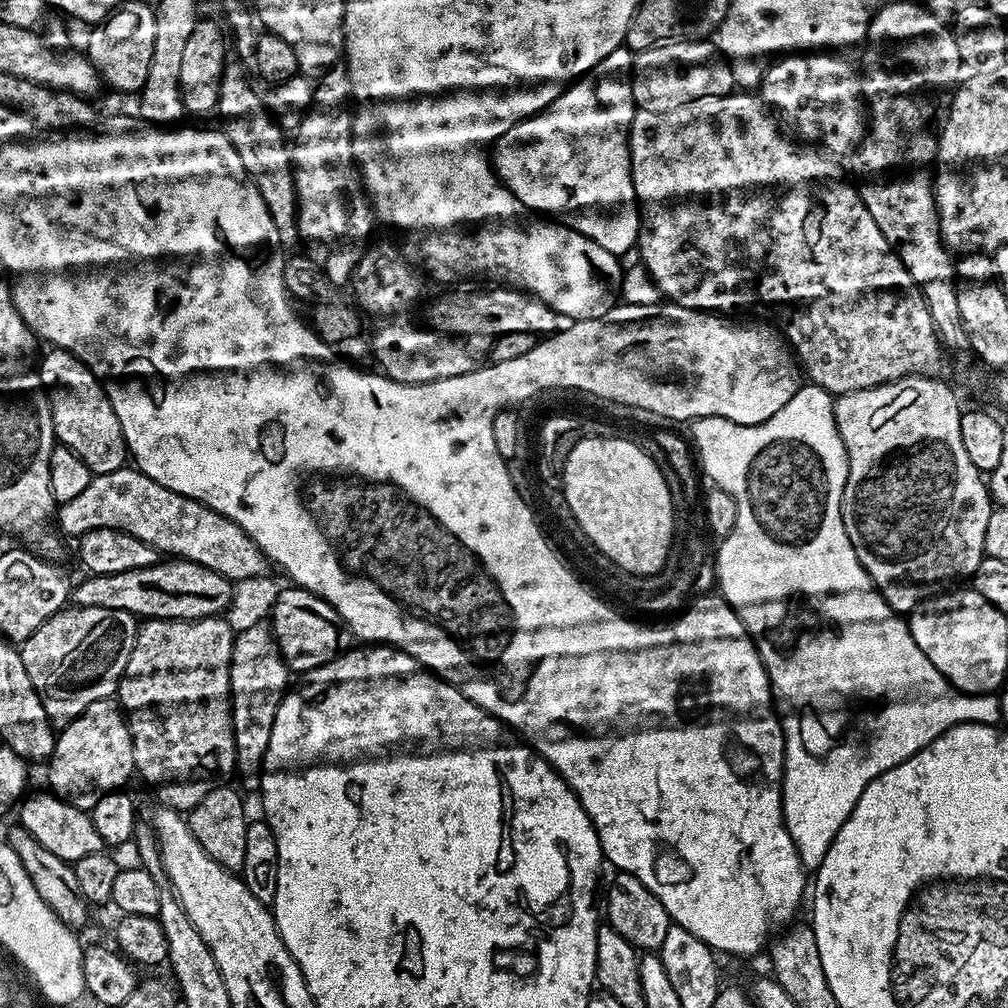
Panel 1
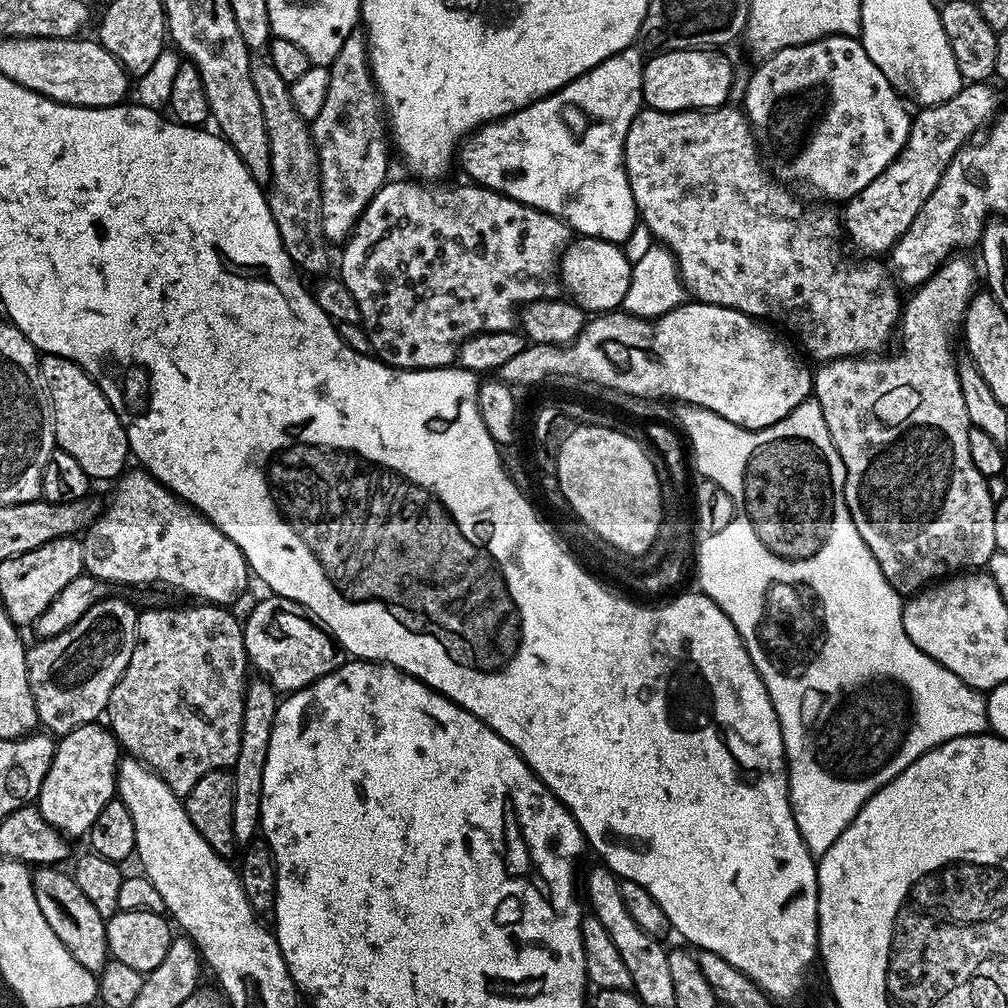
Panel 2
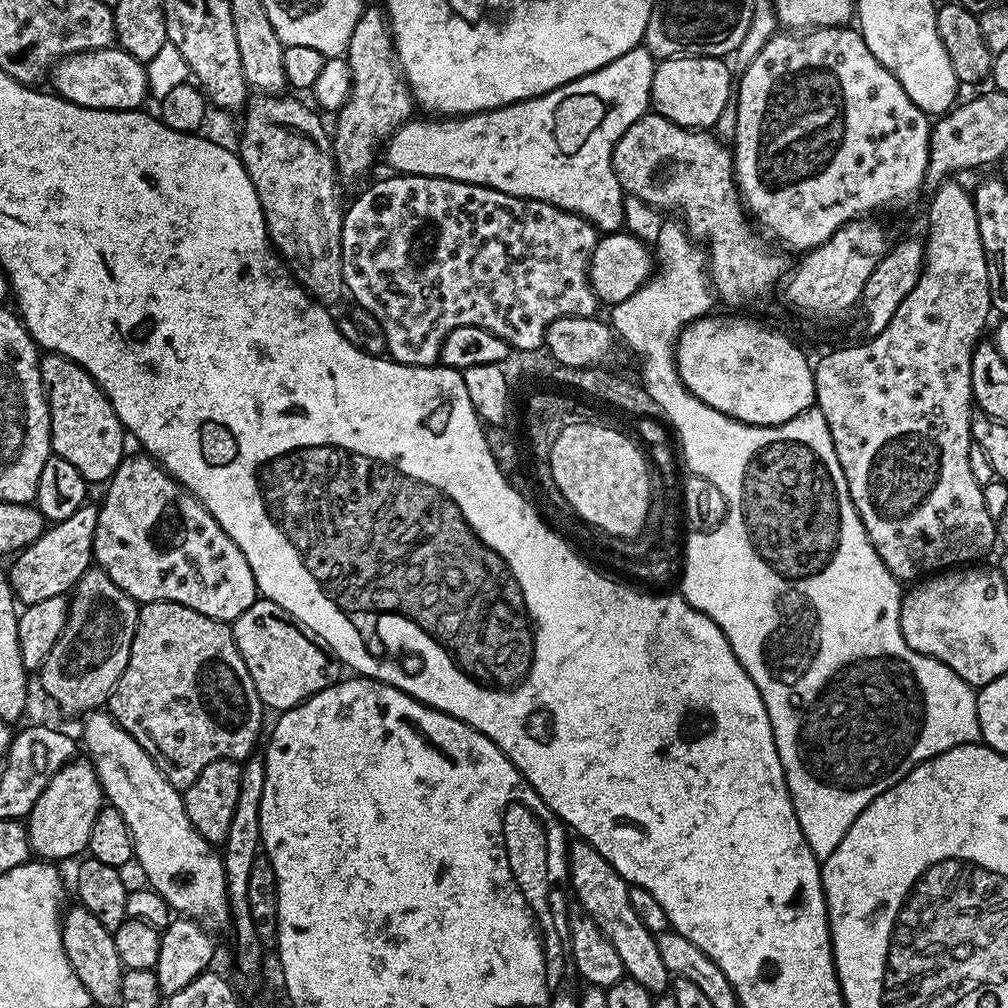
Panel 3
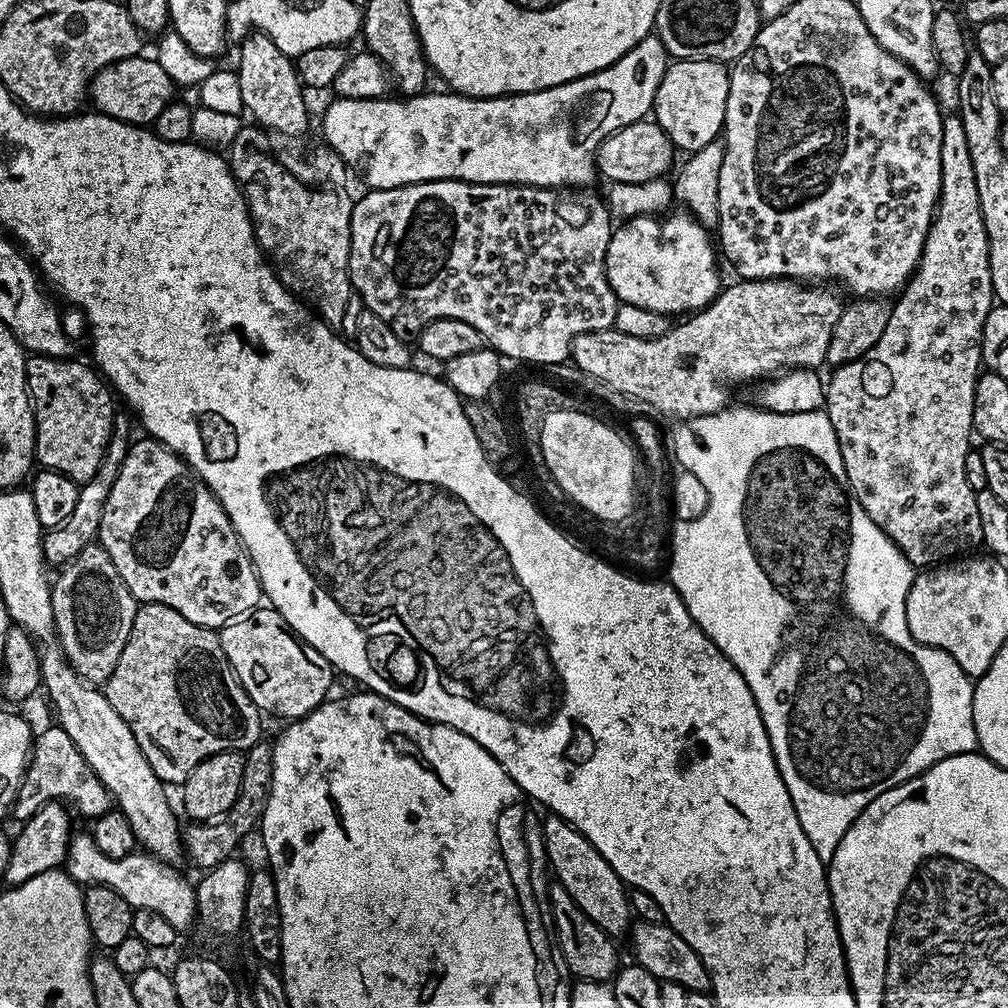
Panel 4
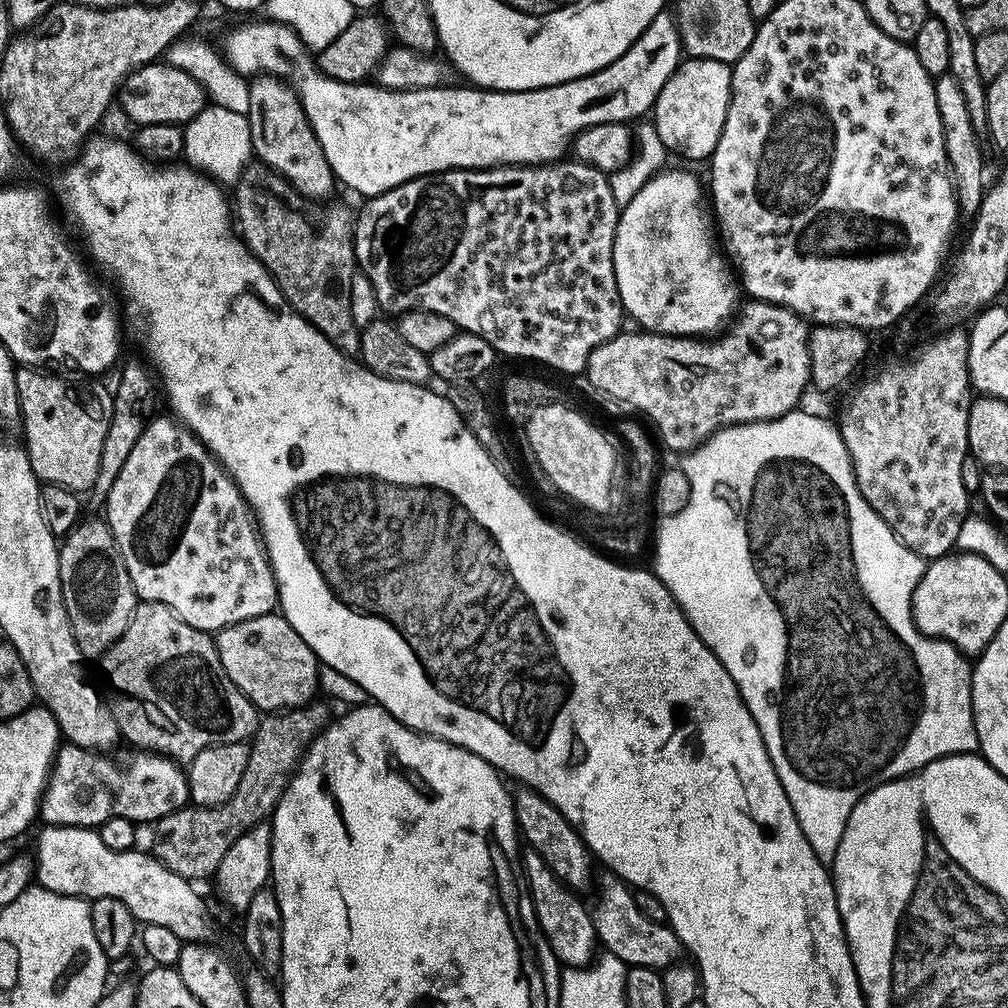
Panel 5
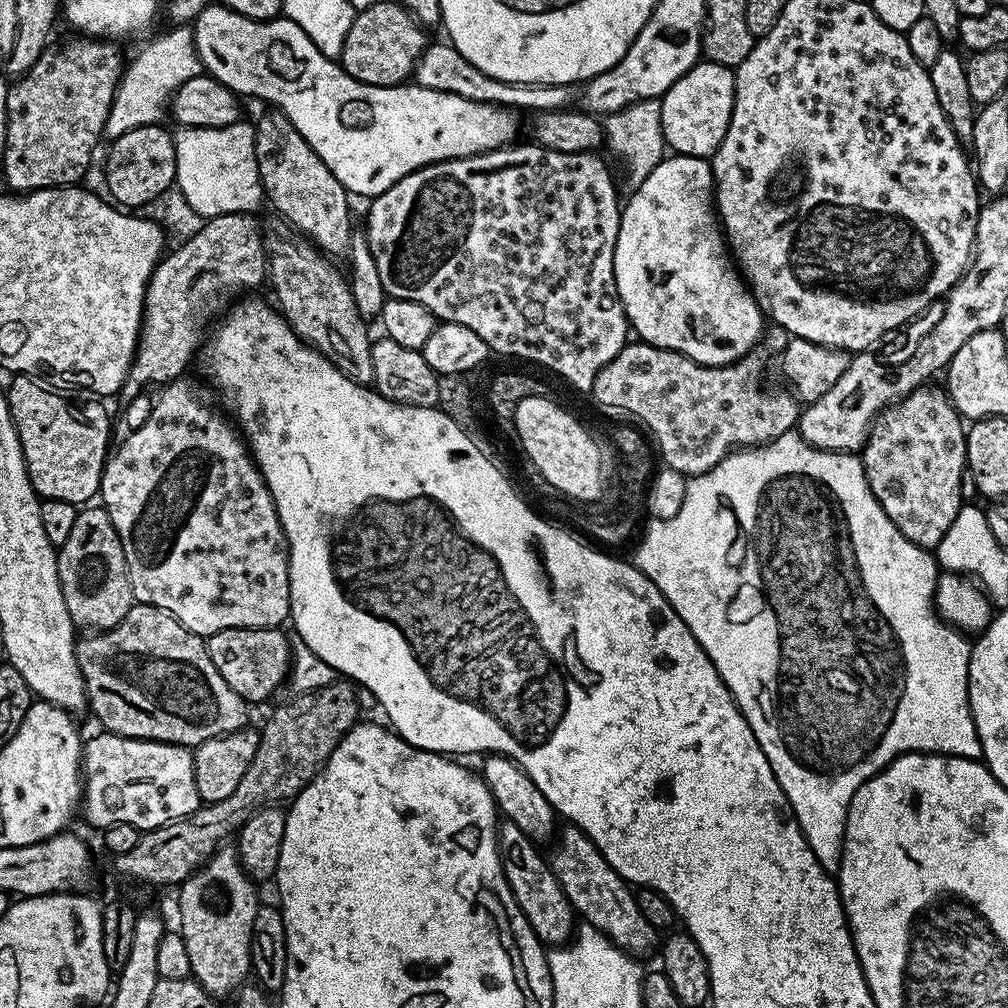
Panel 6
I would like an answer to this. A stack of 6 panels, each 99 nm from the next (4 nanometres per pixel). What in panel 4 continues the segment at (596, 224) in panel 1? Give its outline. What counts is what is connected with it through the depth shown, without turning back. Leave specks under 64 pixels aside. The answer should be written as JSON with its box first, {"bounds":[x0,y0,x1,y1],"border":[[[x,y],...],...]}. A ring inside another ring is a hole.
{"bounds":[324,34,670,190],"border":[[[650,34],[642,42],[638,42],[622,58],[618,58],[610,66],[592,72],[588,76],[580,76],[565,84],[553,88],[543,88],[537,92],[518,92],[510,96],[462,96],[451,91],[417,94],[400,100],[341,100],[333,99],[333,104],[324,112],[324,136],[327,147],[337,152],[349,169],[357,168],[362,179],[368,183],[369,189],[397,188],[403,184],[417,184],[427,180],[465,180],[471,184],[523,184],[529,188],[558,188],[561,190],[580,190],[592,179],[597,179],[596,151],[607,136],[614,134],[619,128],[630,126],[634,122],[645,119],[652,112],[652,103],[656,97],[658,86],[662,82],[664,72],[668,68],[670,57],[662,42],[654,34]]]}

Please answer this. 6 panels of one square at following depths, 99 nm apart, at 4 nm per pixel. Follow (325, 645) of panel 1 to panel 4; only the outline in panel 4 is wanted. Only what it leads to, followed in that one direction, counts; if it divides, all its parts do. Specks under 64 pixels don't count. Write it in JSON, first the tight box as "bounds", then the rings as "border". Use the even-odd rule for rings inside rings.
{"bounds":[218,606,334,722],"border":[[[257,606],[251,612],[225,624],[218,632],[222,650],[242,682],[246,694],[261,713],[281,716],[284,722],[299,720],[329,699],[334,669],[321,652],[314,650],[271,606]]]}

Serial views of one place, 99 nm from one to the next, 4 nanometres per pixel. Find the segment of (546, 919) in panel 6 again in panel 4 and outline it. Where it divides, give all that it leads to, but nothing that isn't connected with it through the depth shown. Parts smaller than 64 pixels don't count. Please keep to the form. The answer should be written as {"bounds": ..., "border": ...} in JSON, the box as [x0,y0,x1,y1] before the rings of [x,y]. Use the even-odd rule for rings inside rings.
{"bounds":[548,883,622,984],"border":[[[553,883],[548,890],[548,906],[552,914],[554,940],[569,973],[577,981],[602,984],[611,981],[621,967],[622,959],[616,953],[617,941],[590,920],[581,906],[566,892],[560,883]]]}

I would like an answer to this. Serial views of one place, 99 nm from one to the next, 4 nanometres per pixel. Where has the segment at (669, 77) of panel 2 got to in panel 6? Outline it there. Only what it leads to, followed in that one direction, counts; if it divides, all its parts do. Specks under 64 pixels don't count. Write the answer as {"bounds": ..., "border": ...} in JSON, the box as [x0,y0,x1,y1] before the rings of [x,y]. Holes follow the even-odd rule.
{"bounds":[659,60,736,156],"border":[[[704,60],[686,70],[686,74],[659,97],[662,134],[667,147],[681,156],[715,156],[722,138],[726,138],[735,97],[736,74],[724,64]]]}

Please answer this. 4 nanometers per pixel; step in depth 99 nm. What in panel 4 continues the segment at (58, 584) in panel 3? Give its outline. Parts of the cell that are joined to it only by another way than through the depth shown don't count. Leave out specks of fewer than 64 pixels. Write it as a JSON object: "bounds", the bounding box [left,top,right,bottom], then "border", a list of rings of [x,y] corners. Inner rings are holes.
{"bounds":[43,415,129,565],"border":[[[117,415],[112,425],[112,437],[108,440],[102,462],[98,466],[98,470],[94,470],[94,478],[79,485],[78,502],[74,502],[74,510],[71,512],[70,518],[66,518],[66,522],[62,522],[56,528],[49,528],[43,533],[44,559],[49,565],[69,564],[85,546],[97,539],[102,522],[102,510],[106,506],[106,498],[110,498],[114,478],[118,478],[118,474],[122,470],[122,462],[126,458],[129,447],[128,420],[124,416]]]}

